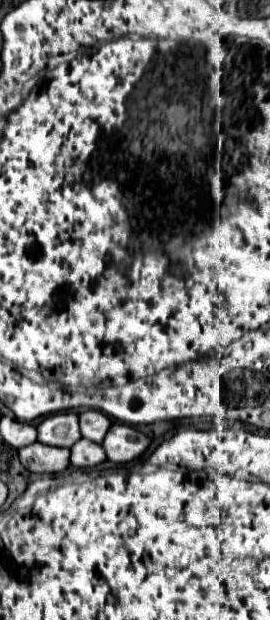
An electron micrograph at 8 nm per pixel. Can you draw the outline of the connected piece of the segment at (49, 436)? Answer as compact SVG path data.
M56 413L37 425L37 441L53 447L71 447L81 439L75 413Z

